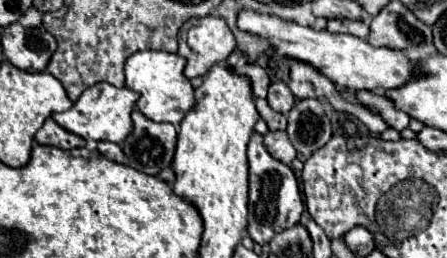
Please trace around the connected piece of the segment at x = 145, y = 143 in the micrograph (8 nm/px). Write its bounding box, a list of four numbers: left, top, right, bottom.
[123,109,177,175]

